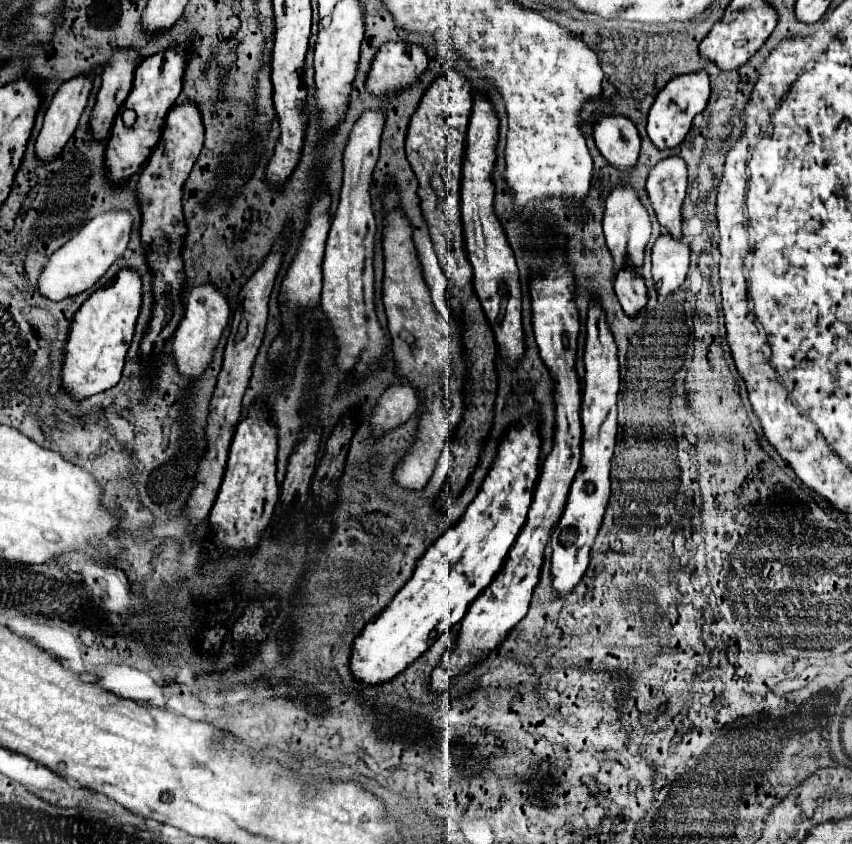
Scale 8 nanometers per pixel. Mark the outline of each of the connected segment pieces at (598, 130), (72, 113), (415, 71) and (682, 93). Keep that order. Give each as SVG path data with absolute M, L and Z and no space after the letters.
M605 115L593 125L593 139L601 155L617 169L629 169L637 161L641 139L635 125L623 115Z
M93 69L85 75L75 75L67 81L61 83L61 87L57 89L57 93L53 95L51 99L51 105L47 107L45 111L45 123L43 123L43 129L37 137L37 143L35 143L35 151L37 155L41 155L43 161L47 159L53 159L61 153L61 149L65 147L65 143L69 141L69 137L73 135L77 123L79 123L79 117L87 105L87 99L89 99L89 93L91 93L91 85L93 85Z
M387 41L375 53L367 89L373 95L407 87L427 69L427 51L417 43Z
M695 71L695 73L673 77L659 91L659 95L649 111L647 135L655 143L655 147L657 149L677 147L685 139L685 135L689 133L693 117L707 107L707 101L709 101L709 75L707 75L707 71Z

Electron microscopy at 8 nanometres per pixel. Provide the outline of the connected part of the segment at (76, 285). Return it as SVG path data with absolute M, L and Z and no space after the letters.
M125 209L107 211L103 215L93 217L75 237L73 241L65 243L61 249L57 249L51 259L47 261L41 277L39 277L39 291L53 299L61 301L69 295L77 295L85 289L89 289L107 269L109 265L123 255L129 243L129 235L133 229L133 217Z

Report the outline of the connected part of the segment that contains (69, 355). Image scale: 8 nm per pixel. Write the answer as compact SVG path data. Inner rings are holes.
M119 269L117 275L99 287L77 311L71 323L69 341L65 349L63 365L63 387L75 397L85 399L89 395L111 389L119 383L123 361L131 345L135 323L141 309L143 281L135 269Z

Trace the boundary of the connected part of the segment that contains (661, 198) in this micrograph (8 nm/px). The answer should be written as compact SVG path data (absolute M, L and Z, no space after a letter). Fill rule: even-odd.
M681 157L661 159L647 177L647 193L663 231L681 237L681 207L687 191L687 165Z

